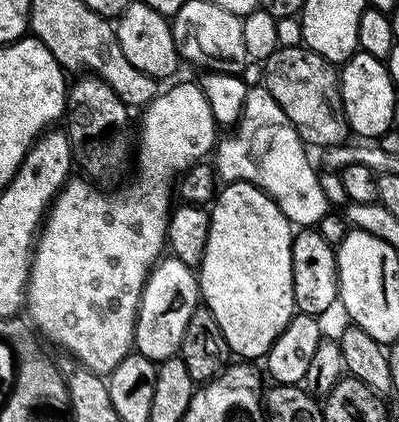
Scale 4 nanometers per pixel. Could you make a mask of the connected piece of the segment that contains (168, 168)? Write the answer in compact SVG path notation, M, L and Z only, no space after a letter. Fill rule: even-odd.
M195 81L180 82L177 86L172 86L168 91L157 93L153 102L143 107L141 118L138 118L138 145L134 150L134 170L136 166L136 179L125 188L121 194L103 194L103 189L97 188L91 181L85 180L83 177L73 177L64 183L60 193L56 195L48 213L42 219L40 233L37 237L35 247L32 251L32 267L28 273L28 288L26 291L26 314L32 319L32 325L37 331L44 333L52 342L57 342L64 350L69 350L74 357L77 358L79 365L83 369L91 370L93 374L107 376L114 368L118 368L118 364L133 349L136 340L136 313L140 307L140 297L144 291L144 285L148 279L148 273L152 271L152 267L160 261L166 250L168 241L168 215L174 209L174 201L172 202L172 194L174 198L174 180L179 179L184 171L197 165L201 160L209 157L210 151L215 147L218 141L218 127L214 116L210 112L210 104L208 97L205 96L203 90Z

